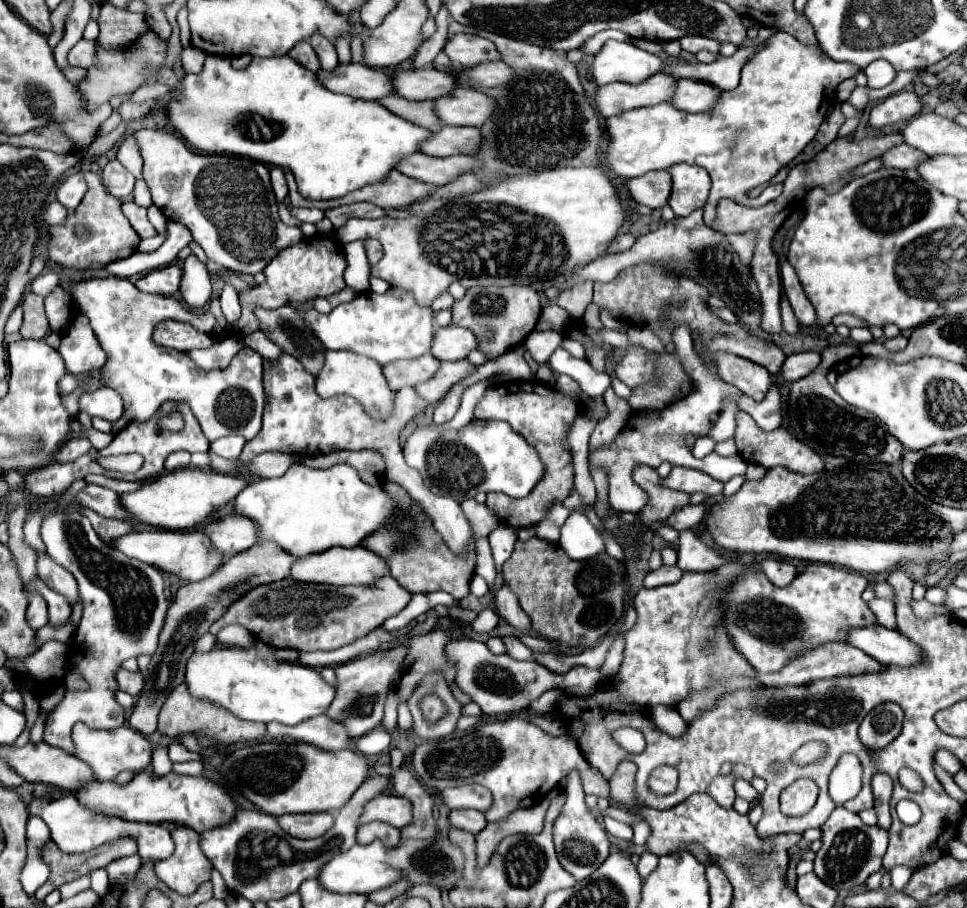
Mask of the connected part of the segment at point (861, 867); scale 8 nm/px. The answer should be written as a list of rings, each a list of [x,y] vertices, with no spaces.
[[[836,807],[822,825],[822,843],[824,847],[816,853],[814,859],[814,873],[832,889],[842,891],[862,885],[882,867],[882,857],[888,849],[888,833],[878,825],[870,827],[862,823],[856,813],[846,811],[844,807]]]

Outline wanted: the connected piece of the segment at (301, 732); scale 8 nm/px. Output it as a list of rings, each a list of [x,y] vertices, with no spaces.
[[[318,715],[314,719],[308,719],[298,727],[282,727],[280,723],[270,723],[268,733],[272,737],[290,735],[296,741],[304,741],[326,751],[340,751],[352,747],[352,737],[348,735],[346,727],[330,719],[328,715]]]

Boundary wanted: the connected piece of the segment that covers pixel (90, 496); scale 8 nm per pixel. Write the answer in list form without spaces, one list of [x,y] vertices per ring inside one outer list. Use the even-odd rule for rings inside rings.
[[[88,485],[84,491],[78,493],[76,497],[78,503],[82,503],[84,507],[90,507],[92,511],[104,515],[104,517],[112,517],[112,519],[132,519],[132,515],[122,507],[120,503],[120,495],[106,489],[106,487],[98,487],[98,485]]]

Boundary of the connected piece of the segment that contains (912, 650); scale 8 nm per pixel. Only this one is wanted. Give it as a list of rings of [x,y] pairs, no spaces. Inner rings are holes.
[[[878,623],[864,629],[852,629],[848,635],[848,643],[866,651],[882,665],[916,667],[924,661],[924,653],[916,643],[912,643],[900,631],[886,629]]]

